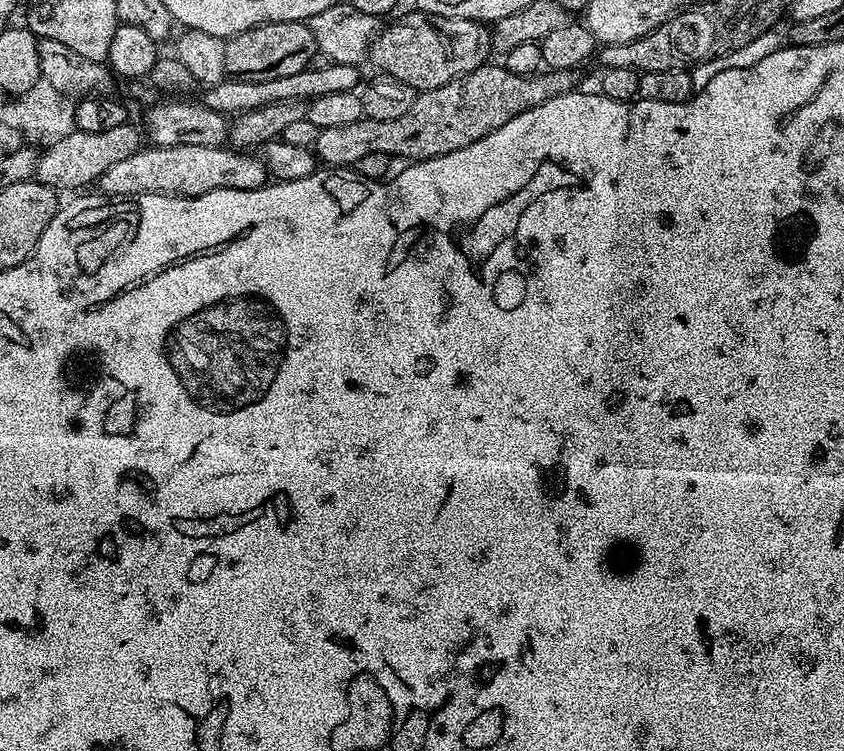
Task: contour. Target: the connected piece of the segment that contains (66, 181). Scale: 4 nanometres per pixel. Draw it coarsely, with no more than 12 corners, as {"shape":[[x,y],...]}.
{"shape":[[135,123],[74,131],[39,153],[35,179],[95,185],[142,147]]}

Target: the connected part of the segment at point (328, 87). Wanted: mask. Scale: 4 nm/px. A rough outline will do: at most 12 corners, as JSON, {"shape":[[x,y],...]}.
{"shape":[[306,67],[270,82],[225,78],[202,102],[235,118],[270,102],[355,92],[361,69]]}

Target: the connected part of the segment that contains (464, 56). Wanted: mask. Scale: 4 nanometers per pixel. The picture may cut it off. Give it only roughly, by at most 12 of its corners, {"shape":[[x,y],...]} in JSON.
{"shape":[[412,10],[370,64],[417,93],[489,63],[481,21]]}

